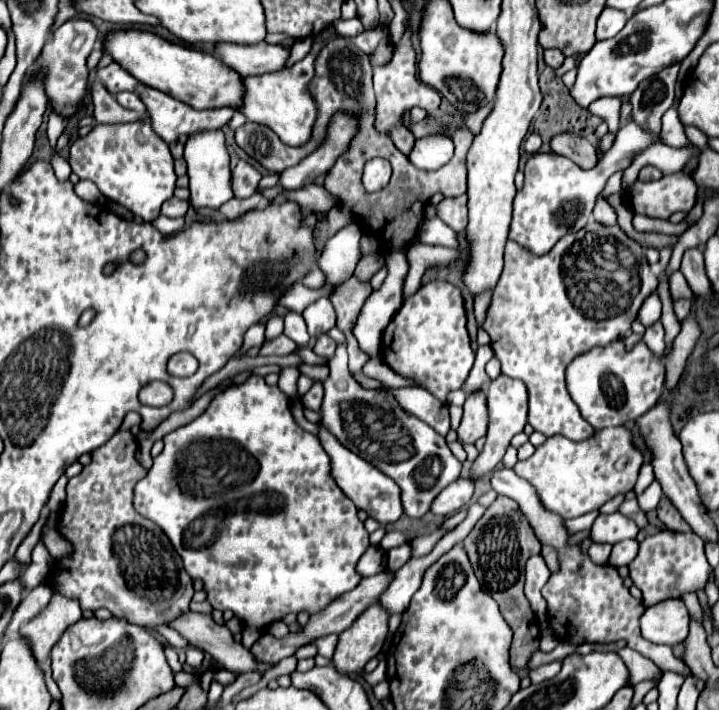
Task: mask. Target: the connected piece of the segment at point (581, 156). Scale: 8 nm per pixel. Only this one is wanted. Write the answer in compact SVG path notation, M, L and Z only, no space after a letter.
M571 132L555 136L551 140L551 150L561 152L563 156L569 156L583 170L589 170L597 164L597 154L595 154L593 144L587 138L581 138L581 136L571 134Z

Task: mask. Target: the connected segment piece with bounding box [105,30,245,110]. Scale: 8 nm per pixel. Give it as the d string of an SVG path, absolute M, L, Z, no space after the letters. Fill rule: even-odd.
M139 30L113 32L105 40L105 52L109 52L115 62L125 66L125 70L133 74L139 82L157 88L177 98L179 102L193 106L195 110L221 108L221 106L231 106L233 110L239 110L241 102L245 100L243 76L239 76L237 70L225 66L213 54L187 48L181 44L171 44L157 34L139 32Z

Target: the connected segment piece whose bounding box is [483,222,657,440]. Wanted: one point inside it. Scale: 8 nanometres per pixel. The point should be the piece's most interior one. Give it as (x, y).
(586, 292)

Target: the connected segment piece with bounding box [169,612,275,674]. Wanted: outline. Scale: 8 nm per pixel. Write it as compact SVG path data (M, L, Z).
M187 612L183 616L179 616L177 620L173 620L169 624L171 628L175 628L179 634L183 634L191 646L207 652L221 668L229 670L229 672L235 672L235 674L245 674L245 672L259 672L259 674L265 674L269 668L273 668L275 664L265 664L265 662L257 662L253 658L253 652L249 648L245 648L241 642L235 642L233 640L233 634L225 628L225 626L219 626L213 622L211 616L207 614L195 614L195 612Z

